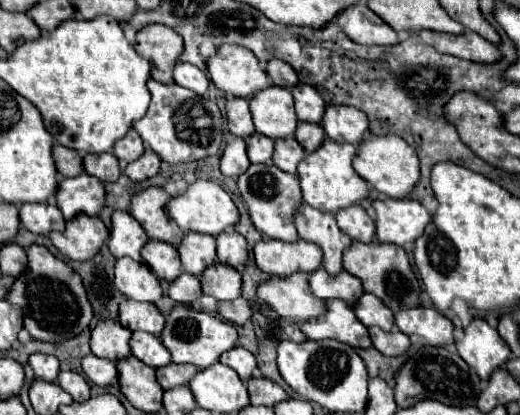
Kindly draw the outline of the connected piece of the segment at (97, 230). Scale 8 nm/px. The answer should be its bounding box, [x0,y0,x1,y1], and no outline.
[49,214,107,260]

